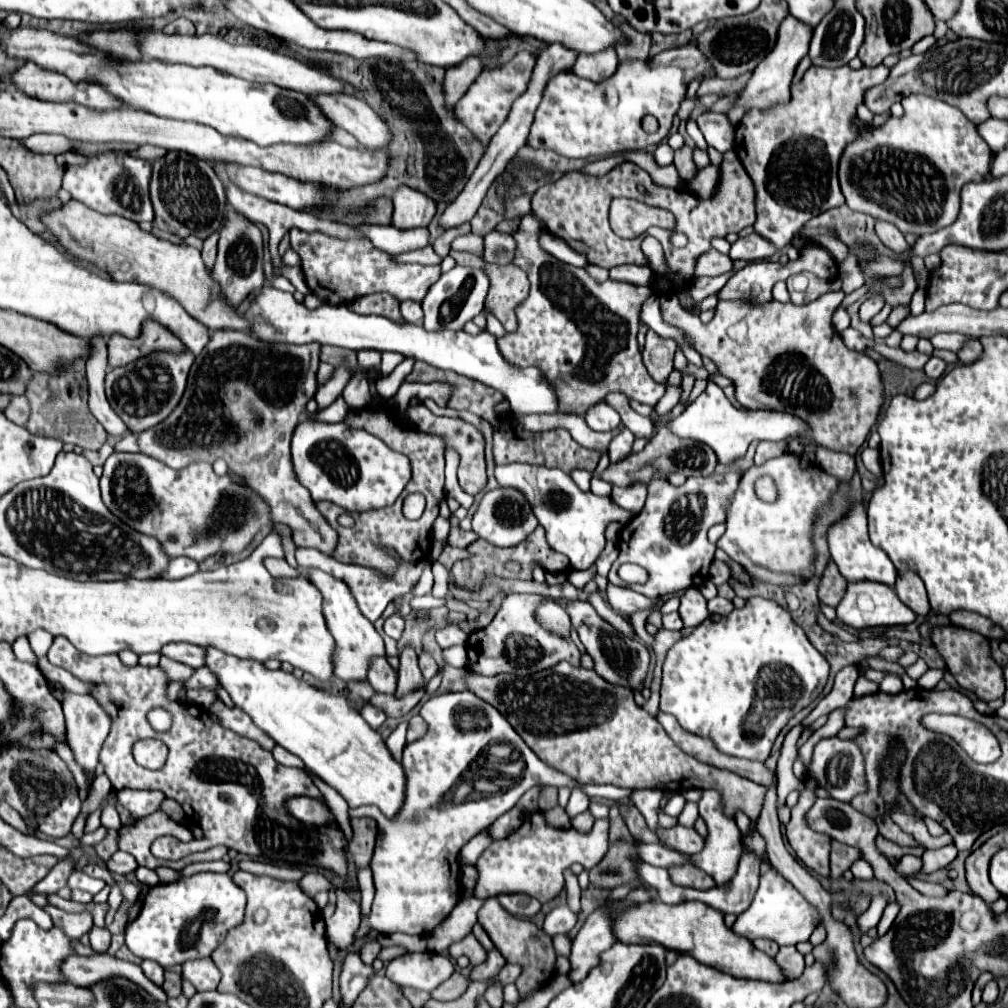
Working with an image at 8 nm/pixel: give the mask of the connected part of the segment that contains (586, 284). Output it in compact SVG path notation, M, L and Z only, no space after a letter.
M527 213L521 219L519 231L513 235L517 247L515 247L515 259L511 259L513 265L519 265L529 281L531 291L523 303L515 309L517 315L517 329L513 333L505 333L501 339L497 339L499 353L503 359L509 359L509 363L515 363L515 367L539 367L547 375L547 383L555 387L555 395L559 395L559 403L567 407L567 411L557 411L563 415L583 415L587 407L593 403L605 399L609 393L623 393L629 399L635 399L645 405L657 405L657 401L663 397L663 391L667 385L679 385L681 383L681 371L673 369L665 383L653 381L653 377L647 373L641 351L637 343L637 327L639 327L639 307L641 301L651 295L649 287L635 287L629 283L619 283L607 279L605 283L595 283L583 269L561 263L559 259L545 253L537 237L545 233L543 225Z

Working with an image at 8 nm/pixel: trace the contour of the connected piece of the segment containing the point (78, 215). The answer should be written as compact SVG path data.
M71 199L59 209L41 213L41 223L59 239L61 247L75 259L89 261L97 269L107 271L115 281L133 281L147 287L155 287L171 295L189 315L193 315L207 329L247 329L249 323L235 313L235 309L219 299L219 287L211 281L201 251L189 245L175 245L171 241L159 239L153 233L143 231L135 221L121 215L103 215L83 203Z

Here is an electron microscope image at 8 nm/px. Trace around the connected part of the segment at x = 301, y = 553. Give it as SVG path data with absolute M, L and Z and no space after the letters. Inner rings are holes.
M297 549L295 551L295 557L297 557L297 563L303 565L303 567L315 567L315 569L321 569L333 577L339 577L343 579L343 583L347 583L353 599L357 601L357 607L359 611L373 623L381 617L381 613L385 611L385 607L399 595L407 595L413 591L415 583L419 581L421 577L421 571L425 567L425 559L423 561L415 561L415 563L405 563L405 561L399 561L399 569L393 577L381 577L381 575L375 575L375 571L367 571L367 567L359 567L359 565L343 565L343 563L337 563L333 557L329 555L323 555L321 551L315 551L315 549Z

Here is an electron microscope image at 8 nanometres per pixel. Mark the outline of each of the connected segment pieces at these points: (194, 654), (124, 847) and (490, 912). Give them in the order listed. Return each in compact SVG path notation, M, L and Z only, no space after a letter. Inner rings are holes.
M169 643L169 645L163 645L163 651L161 655L173 659L173 661L179 661L179 663L185 663L193 669L199 669L205 665L205 651L203 647L199 645L193 645L193 643Z
M155 811L153 815L147 815L147 817L143 817L143 819L139 819L139 823L121 825L121 829L117 831L117 835L119 835L119 837L117 837L119 851L131 853L131 855L137 859L139 865L149 867L149 869L155 869L155 867L171 867L171 869L179 871L179 869L183 869L183 867L189 865L189 863L195 863L195 861L215 861L215 859L221 859L221 857L227 853L227 847L213 847L213 849L207 849L207 851L201 851L201 853L187 855L187 857L183 857L183 859L179 859L179 861L161 861L161 859L153 857L153 853L151 853L151 843L153 843L157 837L161 837L161 835L173 835L173 837L177 837L177 839L193 839L193 833L191 833L185 825L173 821L173 819L171 819L169 815L165 815L163 811Z
M487 897L483 907L479 909L479 923L481 927L487 931L487 935L491 937L491 941L495 943L495 947L503 953L503 957L509 963L519 963L523 967L521 977L515 981L521 997L525 999L529 993L537 991L543 983L547 983L553 977L553 965L557 959L555 947L553 947L553 939L541 931L535 923L531 923L529 919L521 919L521 917L513 917L511 913L507 913L497 897Z

